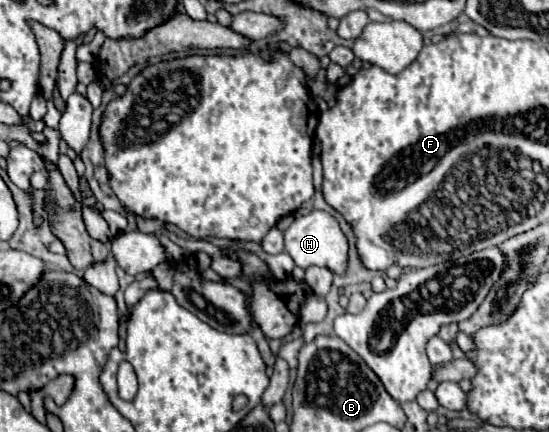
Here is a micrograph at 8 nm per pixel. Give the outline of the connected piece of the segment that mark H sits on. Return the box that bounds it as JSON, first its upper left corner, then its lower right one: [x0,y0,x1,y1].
[284,211,348,273]

